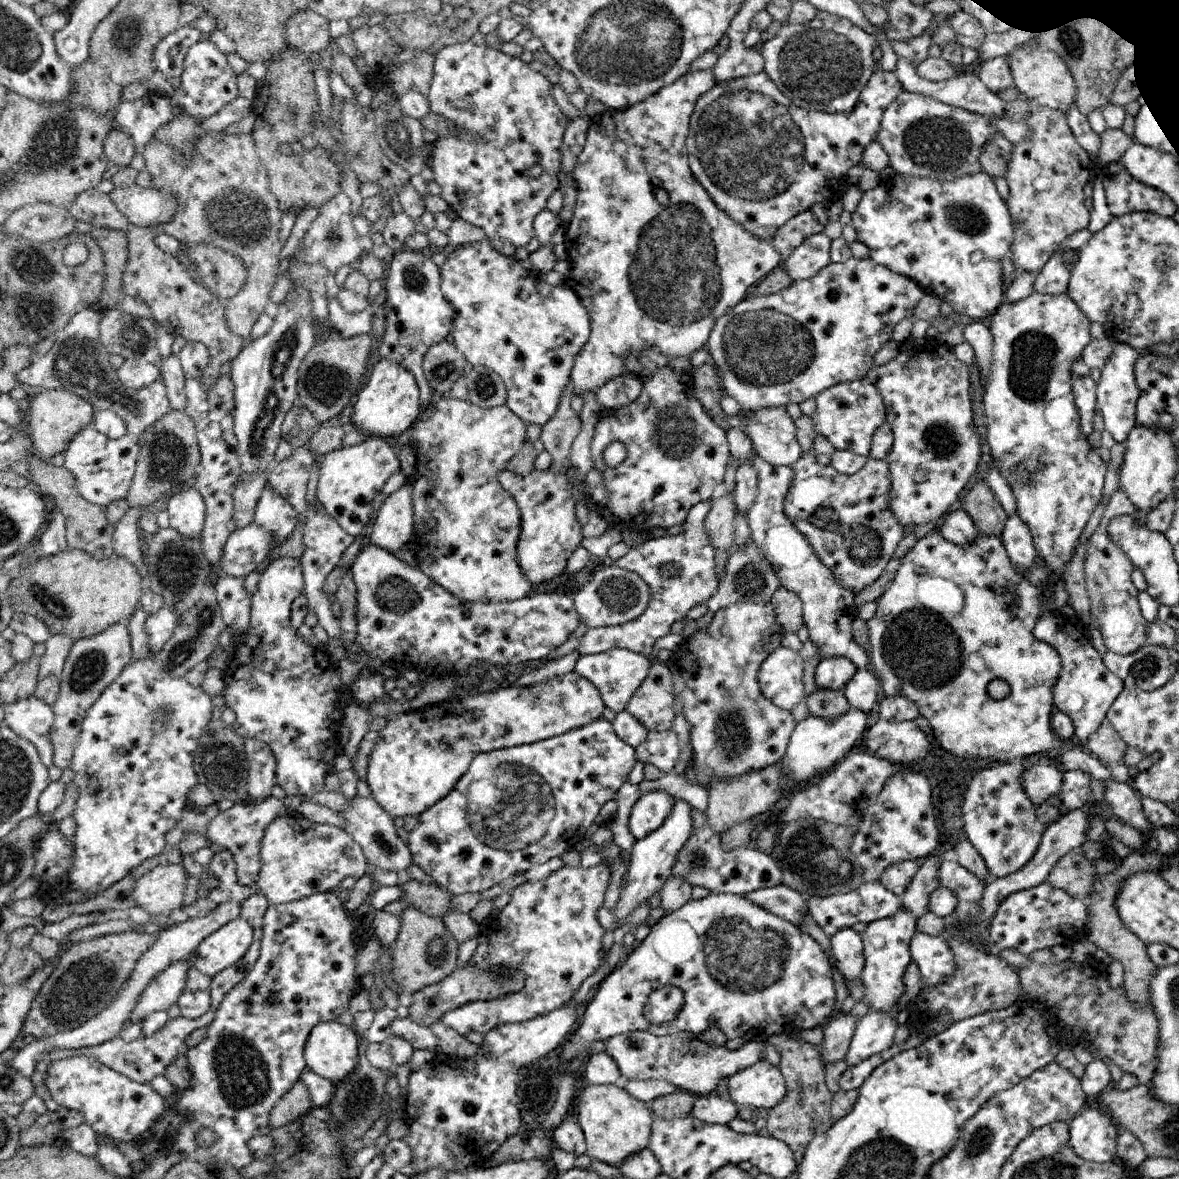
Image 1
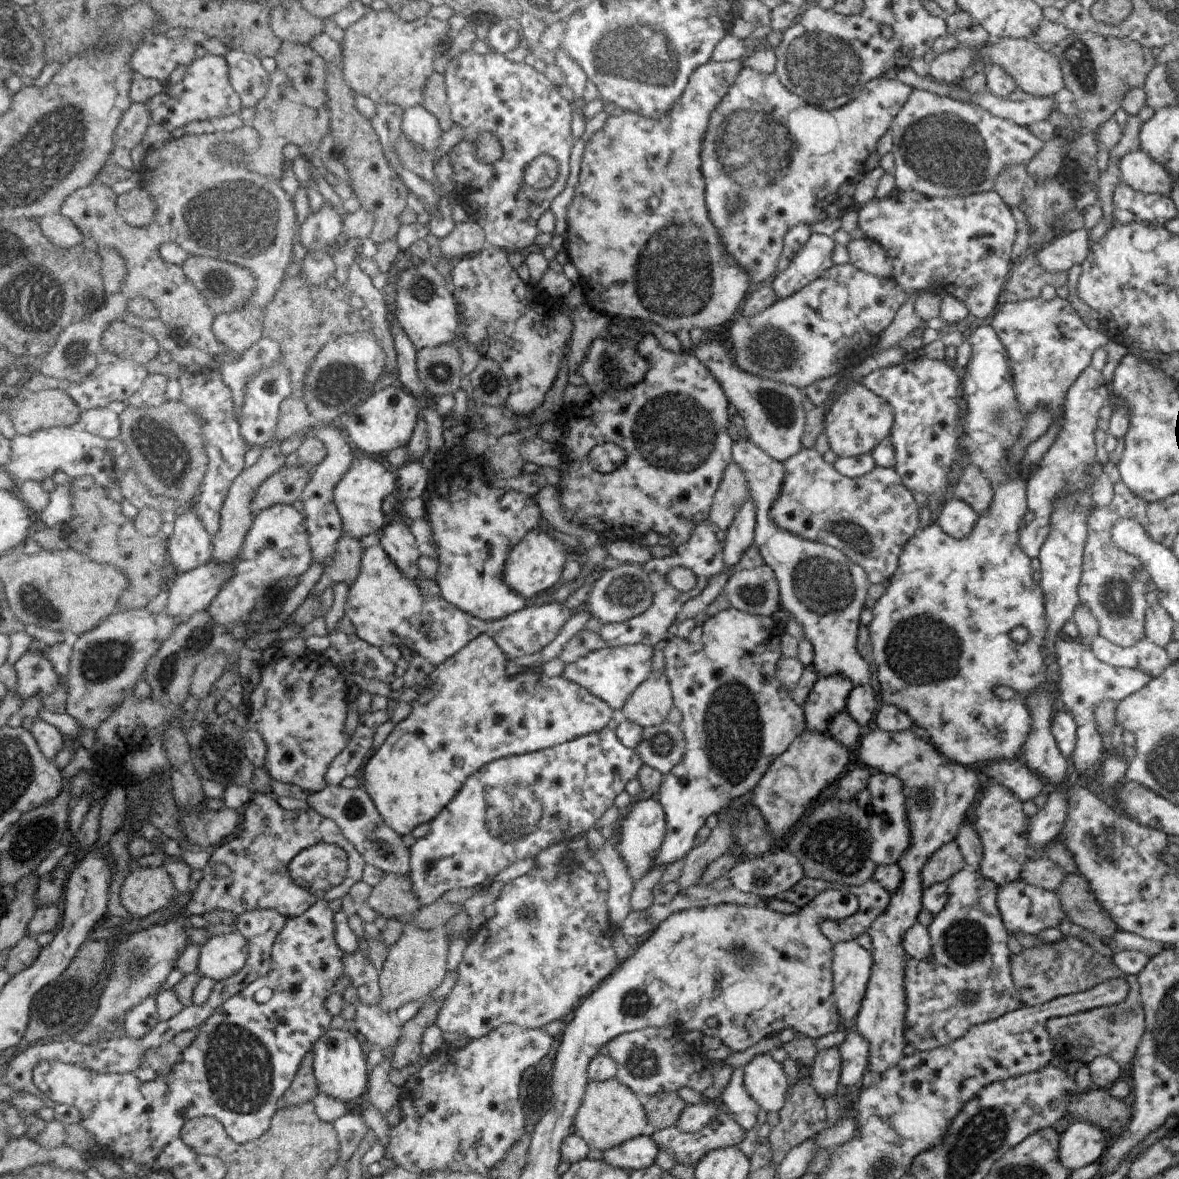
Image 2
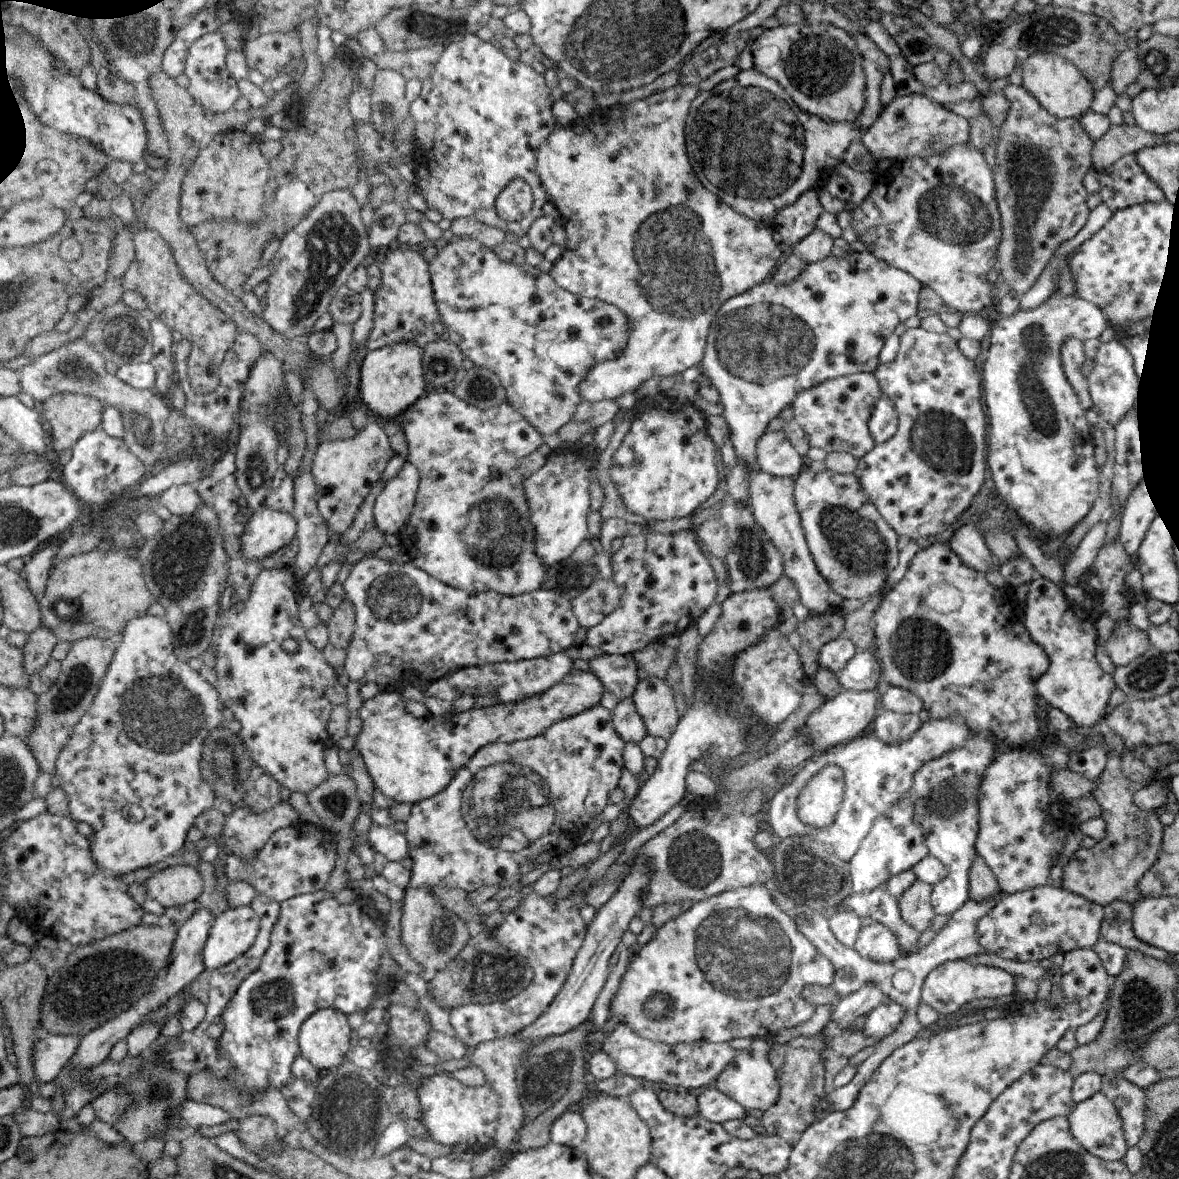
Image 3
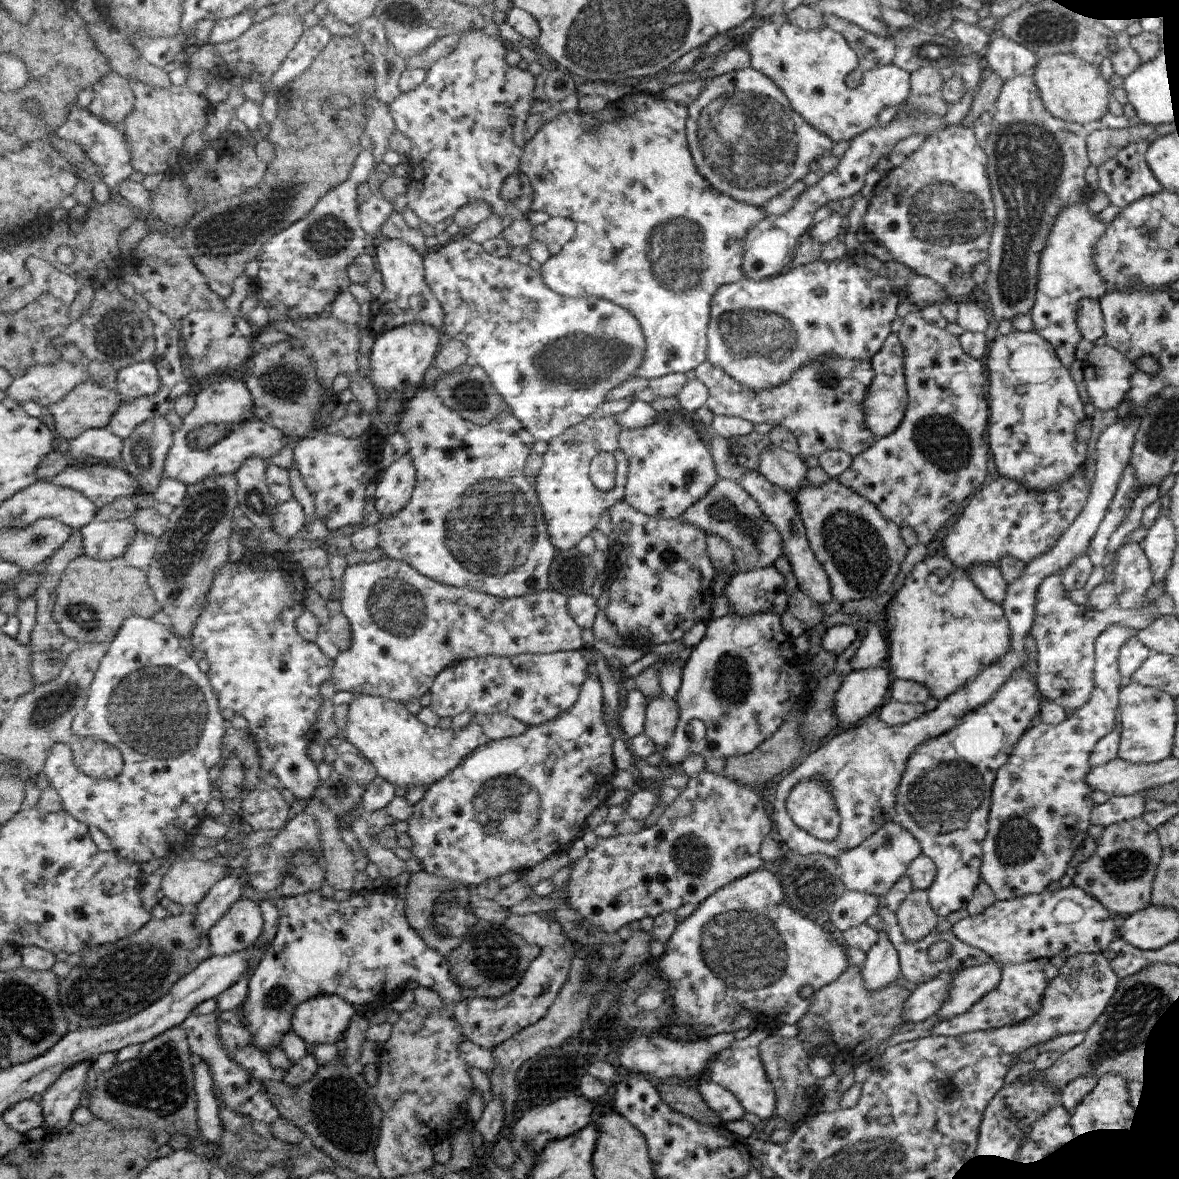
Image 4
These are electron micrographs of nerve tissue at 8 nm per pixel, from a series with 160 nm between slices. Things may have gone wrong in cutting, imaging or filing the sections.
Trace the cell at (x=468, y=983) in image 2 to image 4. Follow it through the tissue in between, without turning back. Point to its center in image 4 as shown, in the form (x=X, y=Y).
(x=488, y=1022)

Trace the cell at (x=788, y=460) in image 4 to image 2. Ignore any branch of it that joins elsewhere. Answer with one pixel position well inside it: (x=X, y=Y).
(x=774, y=413)

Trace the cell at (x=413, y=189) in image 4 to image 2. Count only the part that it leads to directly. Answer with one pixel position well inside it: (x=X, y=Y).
(x=526, y=113)

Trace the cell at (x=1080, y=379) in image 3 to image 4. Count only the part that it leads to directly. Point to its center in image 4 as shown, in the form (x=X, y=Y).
(x=1067, y=273)

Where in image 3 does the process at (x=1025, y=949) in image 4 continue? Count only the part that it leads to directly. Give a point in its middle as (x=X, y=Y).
(x=1035, y=925)

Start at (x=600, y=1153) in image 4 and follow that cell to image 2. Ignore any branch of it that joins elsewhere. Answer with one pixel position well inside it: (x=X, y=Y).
(x=611, y=1115)

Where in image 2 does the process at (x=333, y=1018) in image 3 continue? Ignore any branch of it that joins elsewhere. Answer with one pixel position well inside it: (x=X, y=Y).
(x=341, y=1070)

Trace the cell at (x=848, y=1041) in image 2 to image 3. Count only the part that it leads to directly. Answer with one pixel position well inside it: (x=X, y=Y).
(x=886, y=1019)

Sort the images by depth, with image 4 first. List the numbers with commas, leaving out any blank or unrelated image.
4, 3, 1, 2

